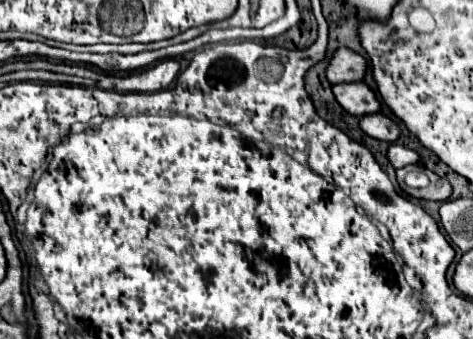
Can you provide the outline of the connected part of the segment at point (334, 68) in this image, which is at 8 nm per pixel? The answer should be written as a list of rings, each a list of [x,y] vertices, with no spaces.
[[[338,48],[330,60],[326,70],[326,78],[332,84],[346,84],[346,82],[360,82],[366,76],[368,62],[354,50]]]

